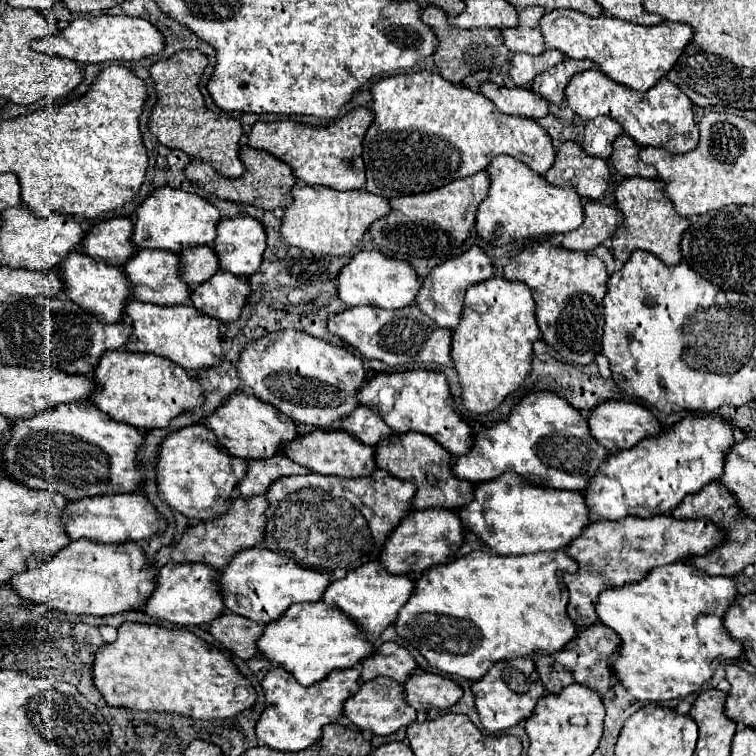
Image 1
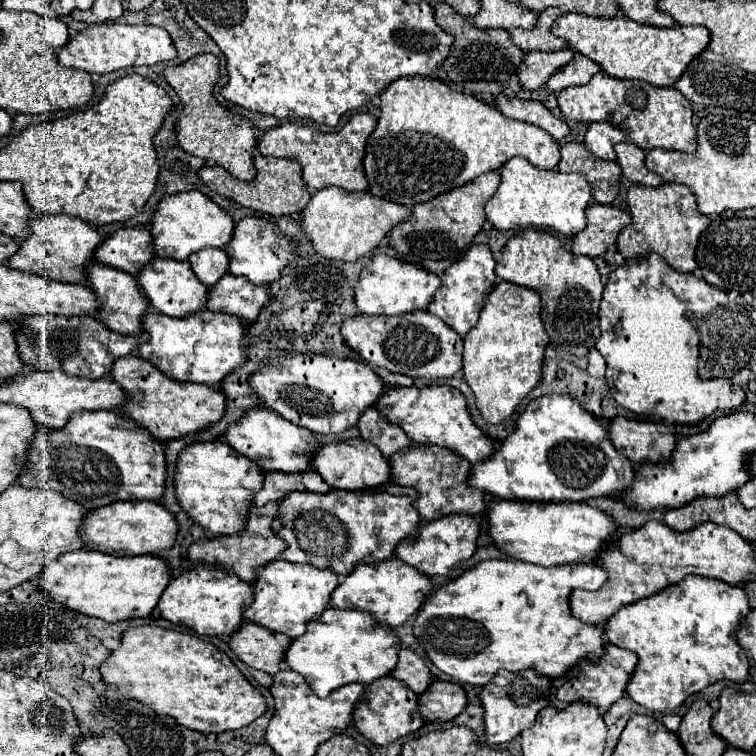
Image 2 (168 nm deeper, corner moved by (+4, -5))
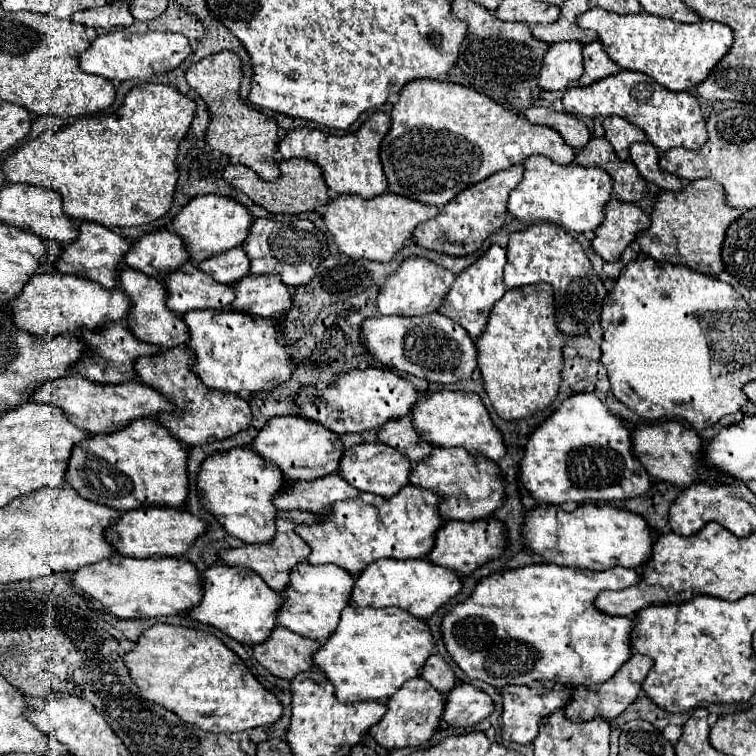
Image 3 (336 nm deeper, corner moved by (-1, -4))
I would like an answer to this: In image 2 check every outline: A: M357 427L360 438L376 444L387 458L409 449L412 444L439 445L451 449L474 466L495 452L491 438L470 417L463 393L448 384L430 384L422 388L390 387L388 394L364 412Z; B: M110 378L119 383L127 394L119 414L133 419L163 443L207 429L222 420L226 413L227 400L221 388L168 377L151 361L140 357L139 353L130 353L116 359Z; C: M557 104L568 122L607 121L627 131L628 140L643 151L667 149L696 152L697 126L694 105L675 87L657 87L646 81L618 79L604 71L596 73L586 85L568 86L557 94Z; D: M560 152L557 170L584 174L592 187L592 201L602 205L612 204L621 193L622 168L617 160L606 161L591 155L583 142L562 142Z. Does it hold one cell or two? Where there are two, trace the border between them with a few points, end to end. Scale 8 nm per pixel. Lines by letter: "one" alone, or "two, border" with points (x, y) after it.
A: two, border (374, 406), (391, 422), (397, 424), (413, 443)
B: one
C: one
D: one

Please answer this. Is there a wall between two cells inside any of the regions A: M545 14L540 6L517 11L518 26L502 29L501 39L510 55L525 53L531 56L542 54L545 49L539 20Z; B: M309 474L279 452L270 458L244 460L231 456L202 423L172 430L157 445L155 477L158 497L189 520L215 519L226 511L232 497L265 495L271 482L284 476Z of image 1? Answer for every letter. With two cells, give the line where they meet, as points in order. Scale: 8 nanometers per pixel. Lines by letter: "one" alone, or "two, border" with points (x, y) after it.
A: one
B: two, border (246, 460), (245, 473), (234, 488), (236, 495)

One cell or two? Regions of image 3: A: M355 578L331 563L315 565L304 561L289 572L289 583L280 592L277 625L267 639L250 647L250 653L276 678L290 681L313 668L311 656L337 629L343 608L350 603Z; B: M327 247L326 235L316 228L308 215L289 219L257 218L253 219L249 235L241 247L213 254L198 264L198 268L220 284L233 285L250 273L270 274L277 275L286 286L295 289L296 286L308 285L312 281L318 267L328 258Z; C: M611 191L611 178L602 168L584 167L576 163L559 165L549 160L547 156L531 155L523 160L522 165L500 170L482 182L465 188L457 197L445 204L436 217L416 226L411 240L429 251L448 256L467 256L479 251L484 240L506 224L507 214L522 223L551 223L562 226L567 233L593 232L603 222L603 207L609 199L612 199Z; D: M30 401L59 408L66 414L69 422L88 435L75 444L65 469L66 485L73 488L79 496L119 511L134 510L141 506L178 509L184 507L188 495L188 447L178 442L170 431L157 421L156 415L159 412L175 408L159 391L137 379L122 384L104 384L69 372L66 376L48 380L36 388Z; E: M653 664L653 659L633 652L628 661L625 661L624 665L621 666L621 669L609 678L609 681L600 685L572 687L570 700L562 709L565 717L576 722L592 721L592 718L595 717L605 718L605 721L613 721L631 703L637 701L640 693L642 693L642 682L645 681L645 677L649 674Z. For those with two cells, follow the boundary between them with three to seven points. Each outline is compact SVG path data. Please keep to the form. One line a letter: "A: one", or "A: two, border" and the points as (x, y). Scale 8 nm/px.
A: two, border (277, 625), (282, 625), (291, 631), (322, 642)
B: two, border (242, 247), (249, 261), (250, 272)
C: two, border (522, 165), (521, 179), (508, 194), (506, 202), (506, 211), (508, 213)
D: two, border (155, 417), (137, 417), (113, 432), (99, 432), (88, 435)
E: one

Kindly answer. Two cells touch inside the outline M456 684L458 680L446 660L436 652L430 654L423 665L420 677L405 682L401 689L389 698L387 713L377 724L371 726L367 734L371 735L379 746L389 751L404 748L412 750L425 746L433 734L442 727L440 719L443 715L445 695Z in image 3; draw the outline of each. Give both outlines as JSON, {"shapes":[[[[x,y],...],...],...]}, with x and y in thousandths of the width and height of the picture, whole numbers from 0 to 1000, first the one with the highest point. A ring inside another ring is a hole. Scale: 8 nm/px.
{"shapes":[[[[577,862],[565,869],[556,896],[573,906],[573,910],[586,919],[590,919],[594,913],[598,913],[602,906],[606,905],[606,899],[597,882],[590,877],[590,873]]],[[[557,896],[536,902],[512,930],[512,943],[499,958],[491,960],[485,971],[491,972],[501,987],[515,993],[534,989],[545,992],[562,987],[573,971],[585,962],[582,951],[586,946],[589,919],[578,915],[573,906]]]]}

